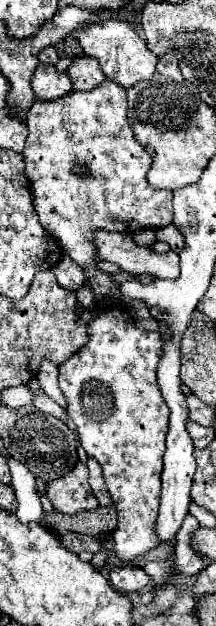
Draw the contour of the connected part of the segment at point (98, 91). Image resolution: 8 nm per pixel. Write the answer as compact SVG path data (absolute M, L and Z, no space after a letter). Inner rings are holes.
M112 80L98 84L86 92L70 92L62 98L40 102L36 100L28 110L28 138L22 150L26 162L26 176L32 186L34 210L40 218L40 224L58 240L64 252L82 266L90 286L94 288L98 304L108 304L120 298L120 284L110 280L96 266L96 250L92 244L92 232L102 228L110 232L136 232L142 228L162 228L172 224L172 192L170 190L154 190L148 186L146 172L152 164L150 154L144 146L134 140L130 124L126 120L126 90ZM74 166L84 166L88 170L86 176L74 174Z

